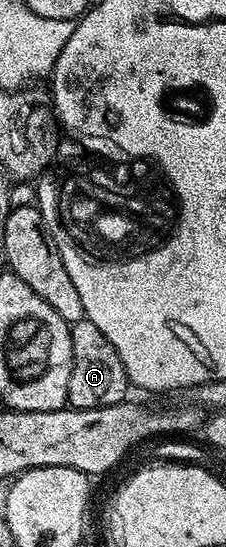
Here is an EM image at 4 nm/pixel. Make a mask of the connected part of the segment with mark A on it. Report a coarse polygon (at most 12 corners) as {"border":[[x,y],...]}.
{"border":[[86,317],[70,327],[69,409],[127,401],[126,369]]}

